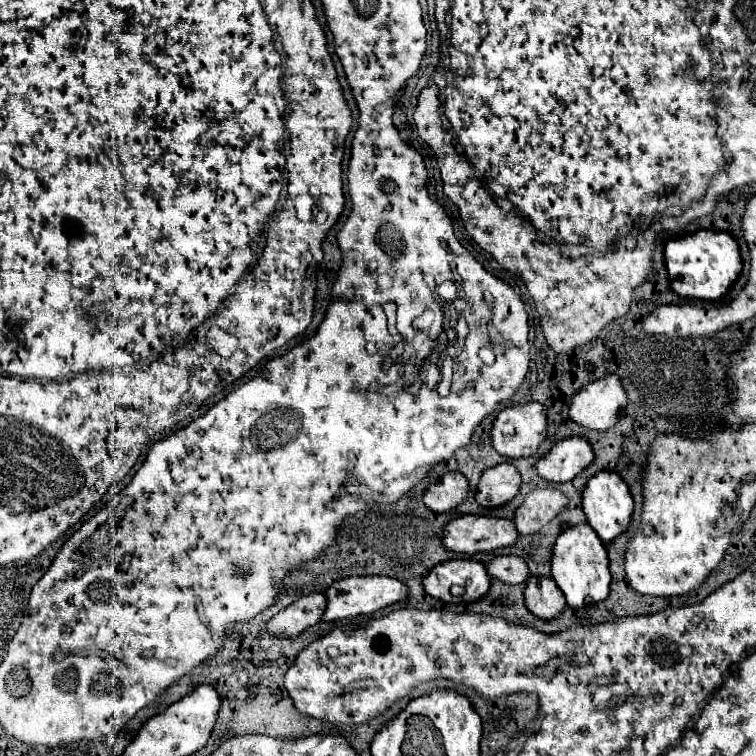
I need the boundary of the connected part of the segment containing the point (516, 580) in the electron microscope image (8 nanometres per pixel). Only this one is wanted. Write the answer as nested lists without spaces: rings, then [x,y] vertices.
[[[497,556],[485,564],[487,574],[491,578],[497,578],[505,584],[523,584],[529,578],[529,570],[525,566],[525,560],[519,556]]]

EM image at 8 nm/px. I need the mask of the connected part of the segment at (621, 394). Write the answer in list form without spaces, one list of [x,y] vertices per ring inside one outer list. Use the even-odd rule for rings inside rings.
[[[607,374],[595,382],[585,384],[571,396],[569,418],[589,430],[609,430],[621,408],[627,406],[627,394],[615,374]]]

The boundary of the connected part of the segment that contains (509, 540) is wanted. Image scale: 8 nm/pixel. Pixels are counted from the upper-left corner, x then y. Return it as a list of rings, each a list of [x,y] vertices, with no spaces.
[[[465,514],[461,518],[449,520],[441,534],[447,550],[463,552],[463,554],[477,554],[477,552],[491,552],[495,548],[509,546],[517,540],[515,524],[507,518],[495,516],[475,516]]]

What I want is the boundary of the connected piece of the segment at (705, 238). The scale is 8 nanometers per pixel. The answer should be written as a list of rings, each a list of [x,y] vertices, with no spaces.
[[[697,230],[683,238],[673,238],[665,242],[665,268],[669,274],[669,286],[679,296],[719,300],[741,272],[739,246],[729,232]]]

